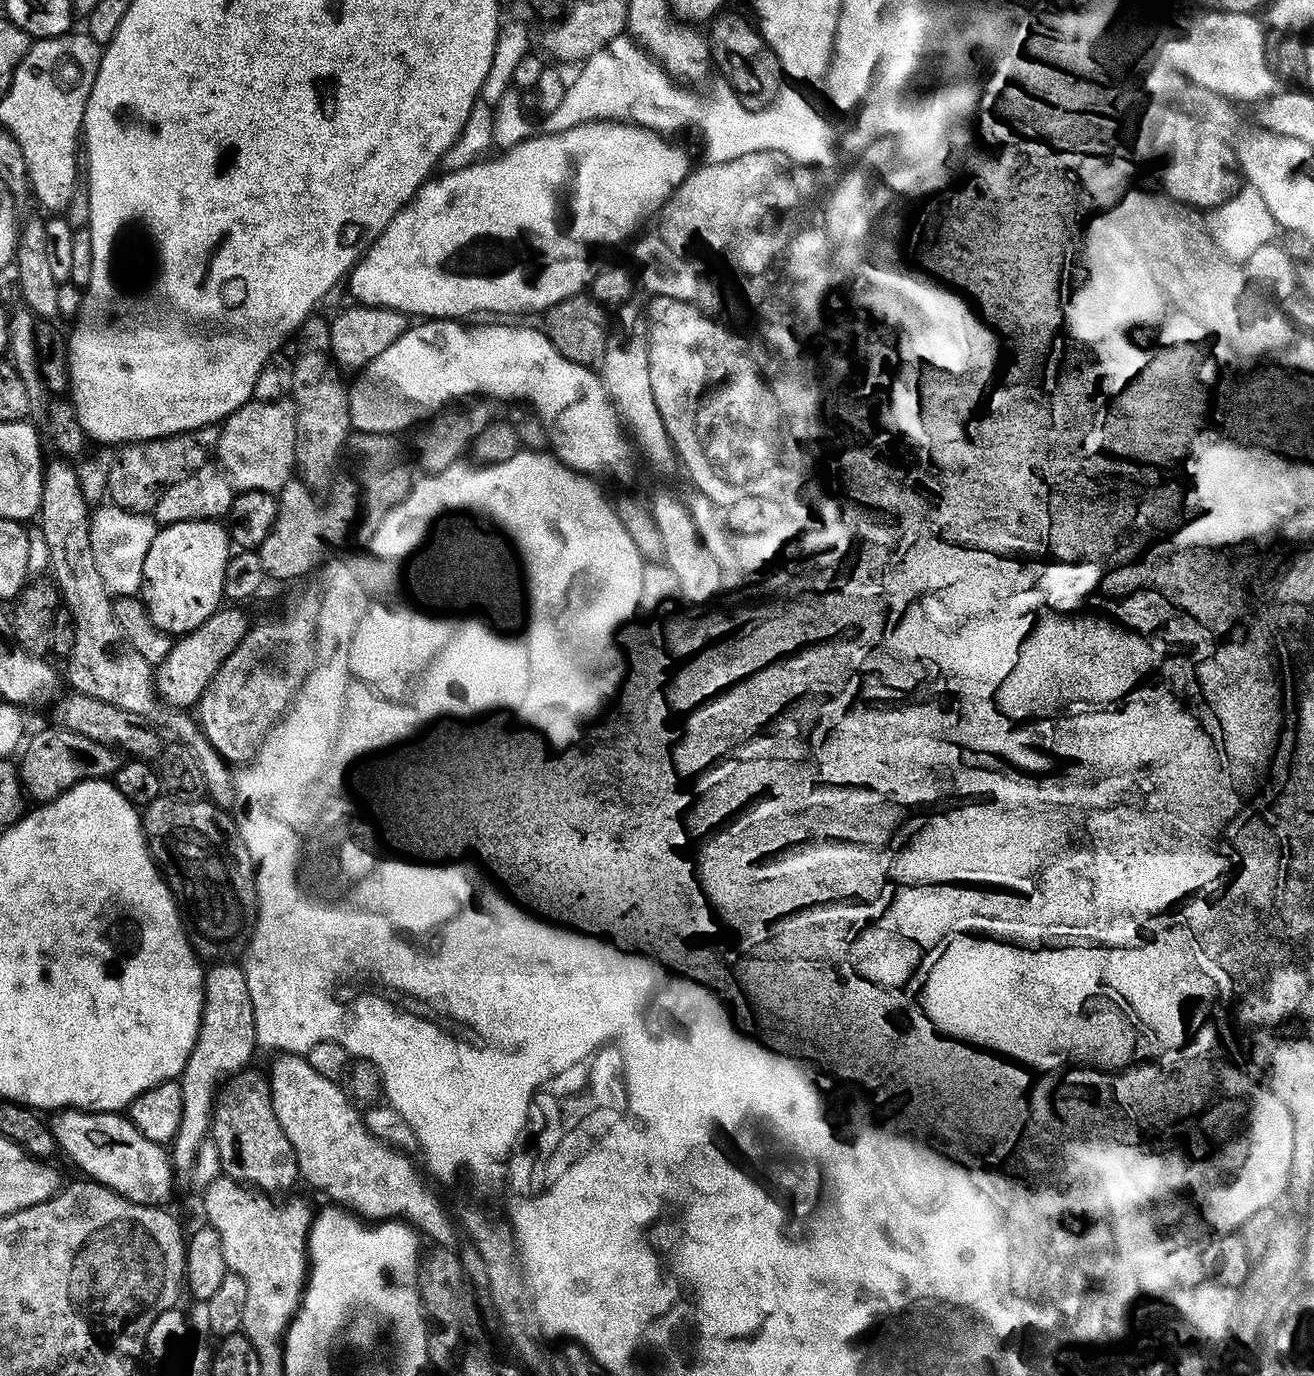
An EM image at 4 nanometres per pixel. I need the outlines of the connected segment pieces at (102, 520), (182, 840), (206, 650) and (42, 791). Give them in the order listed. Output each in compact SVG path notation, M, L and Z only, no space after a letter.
M110 502L96 509L91 513L89 538L97 579L103 582L111 595L137 595L143 587L146 553L156 537L158 525L147 513L125 512Z
M161 794L157 800L142 808L144 842L180 909L184 931L188 933L188 940L197 957L205 961L208 959L208 962L236 958L247 949L256 929L258 911L255 863L240 837L235 819L224 812L227 811L221 805L207 799L181 800L171 794Z
M236 606L221 607L213 616L206 618L202 626L179 637L173 643L170 654L166 654L162 663L155 665L154 683L157 697L163 703L165 700L172 710L188 710L199 704L206 686L210 686L214 674L218 674L222 662L226 662L226 658L230 658L230 654L234 654L234 650L244 641L250 620L240 611Z
M51 727L42 729L37 736L29 735L22 748L24 757L18 760L23 791L29 797L32 795L36 802L57 800L75 784L80 784L83 780L111 778L120 768L121 753L111 744L96 742L94 738L86 738L86 734L78 734L68 728Z

